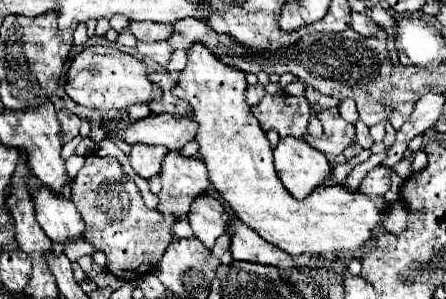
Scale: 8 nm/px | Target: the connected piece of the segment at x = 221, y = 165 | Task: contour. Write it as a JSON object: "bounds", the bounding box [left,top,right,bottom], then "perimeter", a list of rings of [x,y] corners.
{"bounds":[174,42,388,256],"perimeter":[[[196,42],[188,50],[188,62],[186,68],[178,74],[178,84],[174,86],[174,94],[186,102],[190,102],[194,116],[200,124],[196,142],[200,144],[200,156],[210,172],[212,186],[220,192],[220,196],[230,204],[230,208],[236,212],[236,216],[250,226],[256,234],[260,234],[270,244],[282,248],[284,252],[298,256],[298,254],[312,254],[312,256],[336,256],[342,252],[358,252],[362,250],[374,234],[376,226],[384,226],[388,218],[388,202],[384,196],[366,196],[360,192],[348,192],[344,186],[332,186],[332,188],[318,188],[308,200],[292,200],[288,196],[286,188],[280,184],[274,164],[272,164],[272,148],[268,144],[268,138],[264,130],[260,128],[258,120],[252,116],[250,106],[244,102],[246,92],[246,78],[244,72],[222,64],[204,44]]]}

